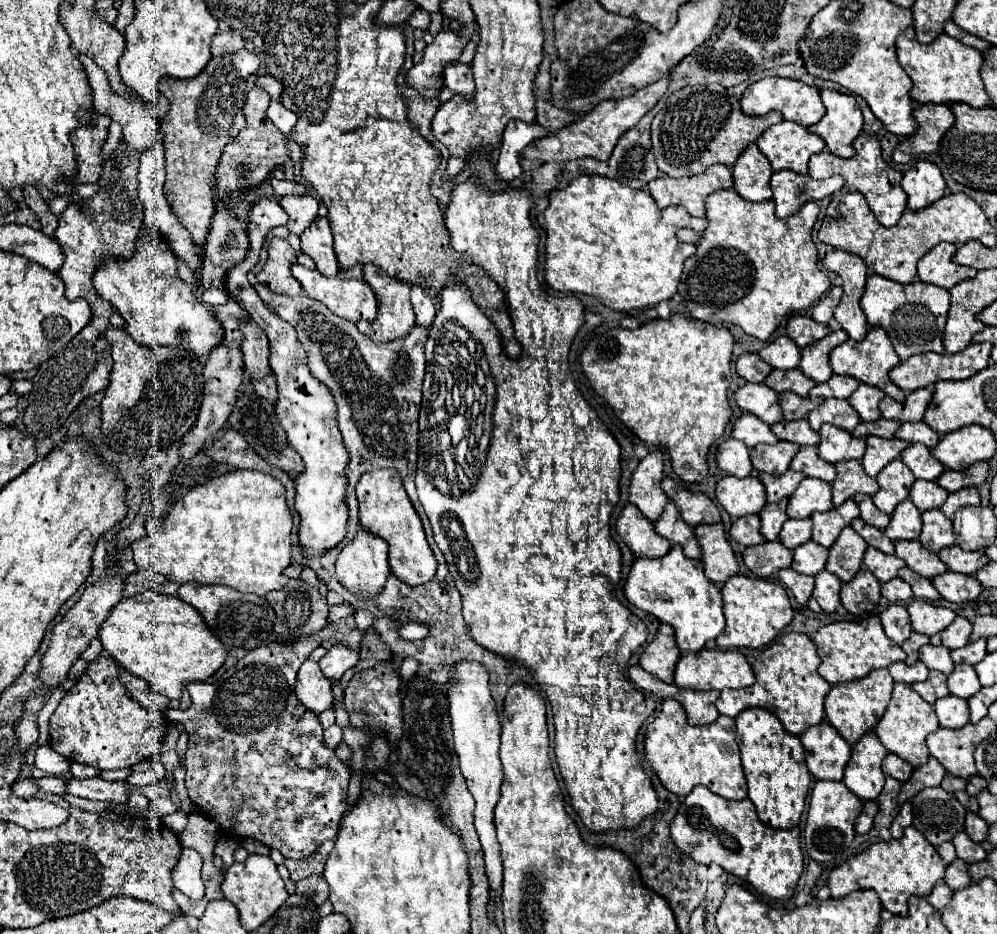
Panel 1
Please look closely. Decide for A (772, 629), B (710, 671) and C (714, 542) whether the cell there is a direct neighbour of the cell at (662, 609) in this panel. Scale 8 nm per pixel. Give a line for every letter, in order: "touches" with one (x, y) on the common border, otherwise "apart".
A: touches (722, 611)
B: touches (693, 651)
C: touches (705, 574)

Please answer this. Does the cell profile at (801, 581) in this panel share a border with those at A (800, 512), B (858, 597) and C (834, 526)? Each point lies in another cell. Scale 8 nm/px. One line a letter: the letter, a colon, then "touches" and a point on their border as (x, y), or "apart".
A: apart
B: apart
C: apart

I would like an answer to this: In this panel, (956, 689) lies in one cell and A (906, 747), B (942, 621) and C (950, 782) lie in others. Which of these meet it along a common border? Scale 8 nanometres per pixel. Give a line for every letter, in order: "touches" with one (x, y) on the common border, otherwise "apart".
A: apart
B: apart
C: apart

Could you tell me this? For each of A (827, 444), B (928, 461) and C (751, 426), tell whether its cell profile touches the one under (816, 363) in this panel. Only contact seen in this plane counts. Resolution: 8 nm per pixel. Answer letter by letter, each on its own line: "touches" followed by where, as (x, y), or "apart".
A: apart
B: apart
C: apart

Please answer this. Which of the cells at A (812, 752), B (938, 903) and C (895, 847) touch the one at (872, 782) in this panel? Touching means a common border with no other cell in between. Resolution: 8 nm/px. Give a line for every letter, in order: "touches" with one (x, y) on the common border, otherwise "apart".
A: touches (847, 763)
B: apart
C: apart

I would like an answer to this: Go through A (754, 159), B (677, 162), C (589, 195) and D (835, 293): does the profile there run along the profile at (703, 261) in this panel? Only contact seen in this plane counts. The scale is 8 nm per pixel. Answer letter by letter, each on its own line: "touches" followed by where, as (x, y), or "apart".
A: touches (747, 199)
B: apart
C: touches (684, 262)
D: touches (819, 297)

